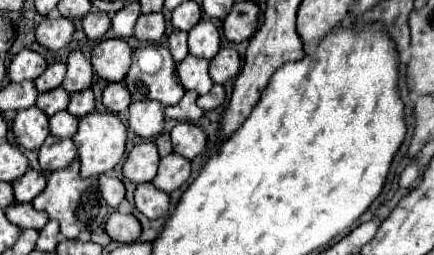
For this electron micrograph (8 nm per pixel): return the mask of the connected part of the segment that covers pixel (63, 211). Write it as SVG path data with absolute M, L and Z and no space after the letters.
M73 160L67 168L51 172L45 190L39 196L35 196L31 204L35 210L47 212L51 220L57 220L61 224L61 234L65 238L77 238L85 230L95 232L99 226L103 226L109 214L109 206L103 200L97 186L97 178L79 176L79 160Z

